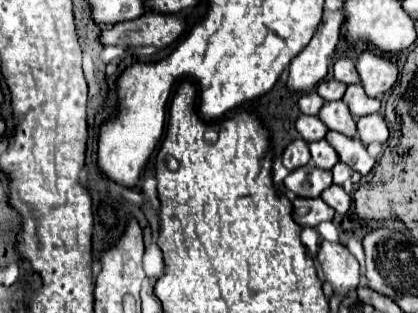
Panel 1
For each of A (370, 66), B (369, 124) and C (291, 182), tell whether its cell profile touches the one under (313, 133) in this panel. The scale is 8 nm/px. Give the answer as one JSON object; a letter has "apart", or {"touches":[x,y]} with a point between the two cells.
{"A":"apart","B":"apart","C":"apart"}

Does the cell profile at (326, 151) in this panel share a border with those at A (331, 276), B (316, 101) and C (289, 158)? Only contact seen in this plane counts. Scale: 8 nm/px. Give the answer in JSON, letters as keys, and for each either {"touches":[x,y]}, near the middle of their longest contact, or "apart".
{"A":"apart","B":"apart","C":{"touches":[309,152]}}

